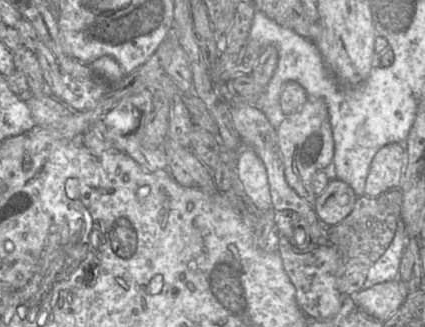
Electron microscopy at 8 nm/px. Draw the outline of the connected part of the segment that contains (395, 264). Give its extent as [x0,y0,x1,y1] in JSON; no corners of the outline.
[362,219,408,290]

